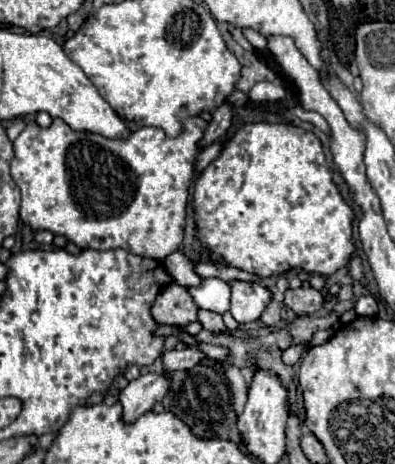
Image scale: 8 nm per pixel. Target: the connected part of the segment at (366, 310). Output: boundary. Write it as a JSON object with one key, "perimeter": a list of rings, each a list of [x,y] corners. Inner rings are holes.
{"perimeter":[[[366,294],[366,296],[360,296],[360,298],[358,298],[354,310],[356,310],[358,316],[368,316],[368,318],[372,318],[372,316],[376,316],[376,312],[378,312],[378,304],[376,304],[376,300],[374,300],[370,294]]]}

